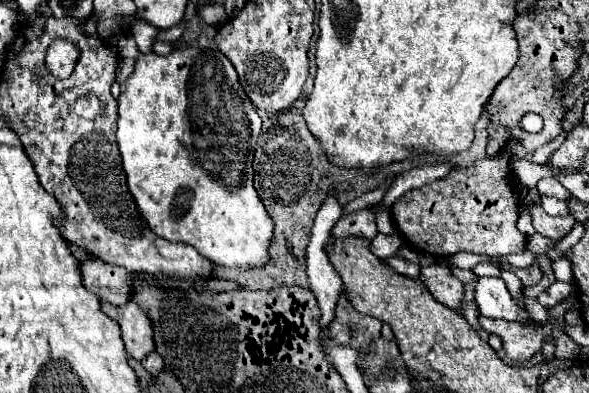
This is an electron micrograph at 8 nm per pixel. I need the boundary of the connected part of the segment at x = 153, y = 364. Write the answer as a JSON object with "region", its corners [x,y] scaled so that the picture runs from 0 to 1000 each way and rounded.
{"region":[[[260,891],[260,896],[253,896],[253,901],[243,911],[243,931],[250,936],[253,952],[267,952],[267,947],[277,936],[277,911]]]}

